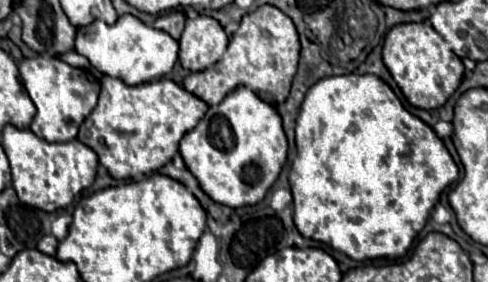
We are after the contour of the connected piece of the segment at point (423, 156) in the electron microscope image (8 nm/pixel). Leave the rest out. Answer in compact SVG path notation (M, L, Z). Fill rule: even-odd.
M373 74L331 76L311 86L297 116L295 144L297 156L291 164L289 186L299 234L329 244L359 262L405 256L441 192L459 176L457 164L433 128L407 112L395 92Z

